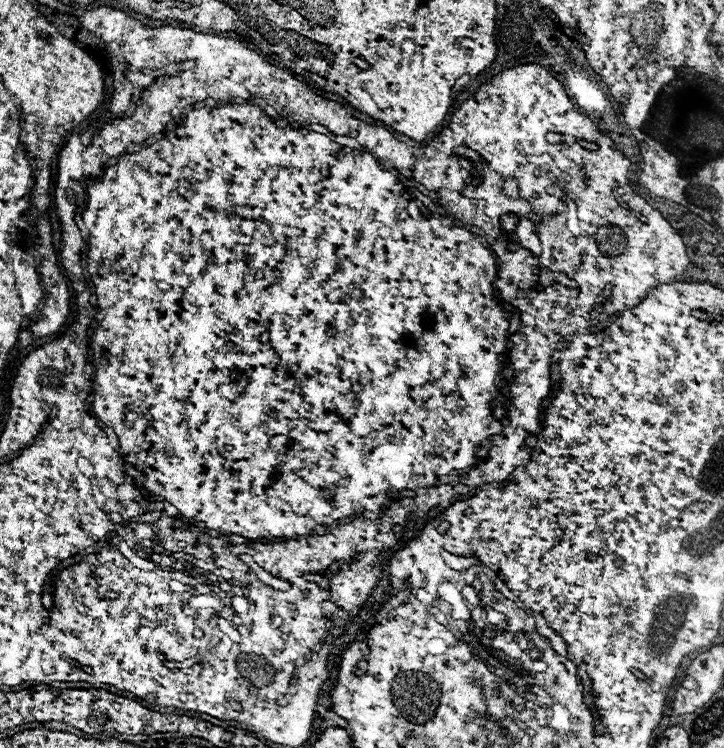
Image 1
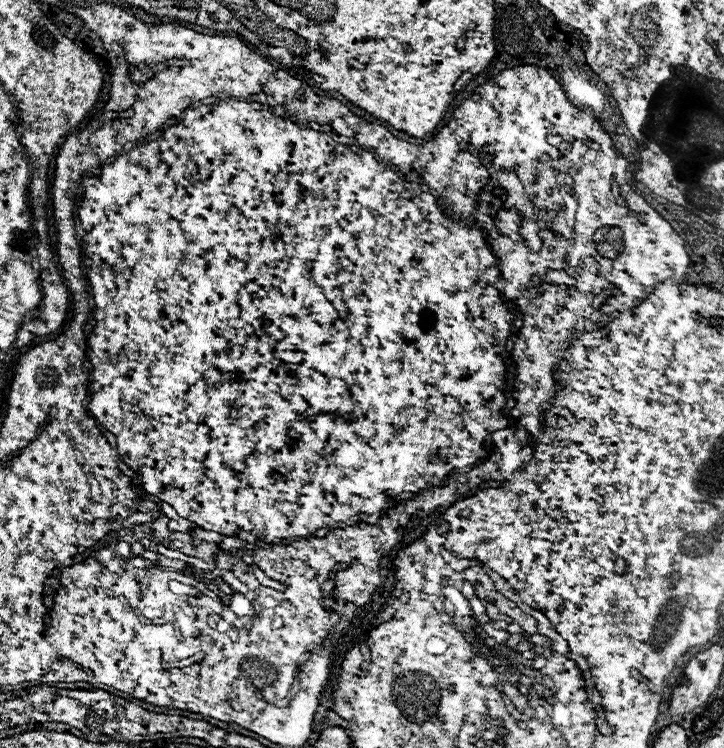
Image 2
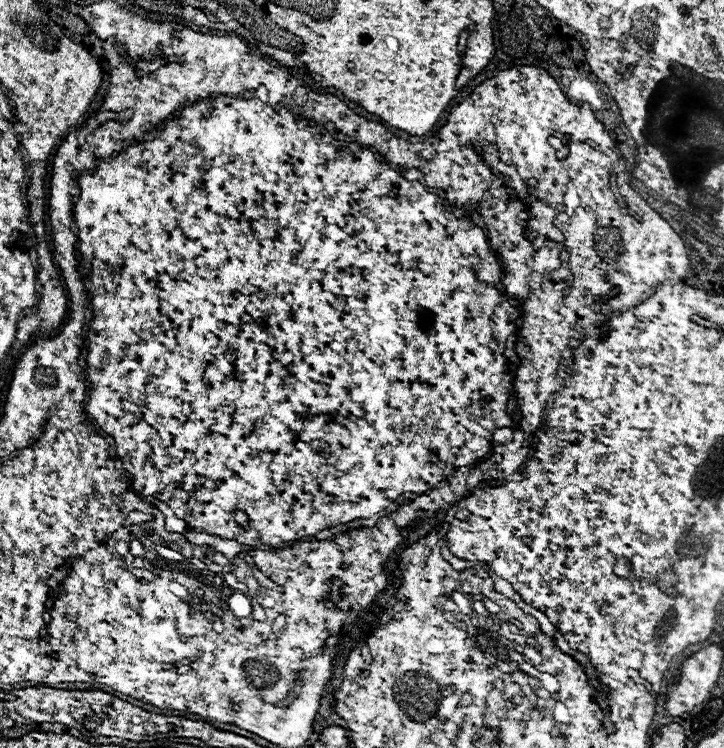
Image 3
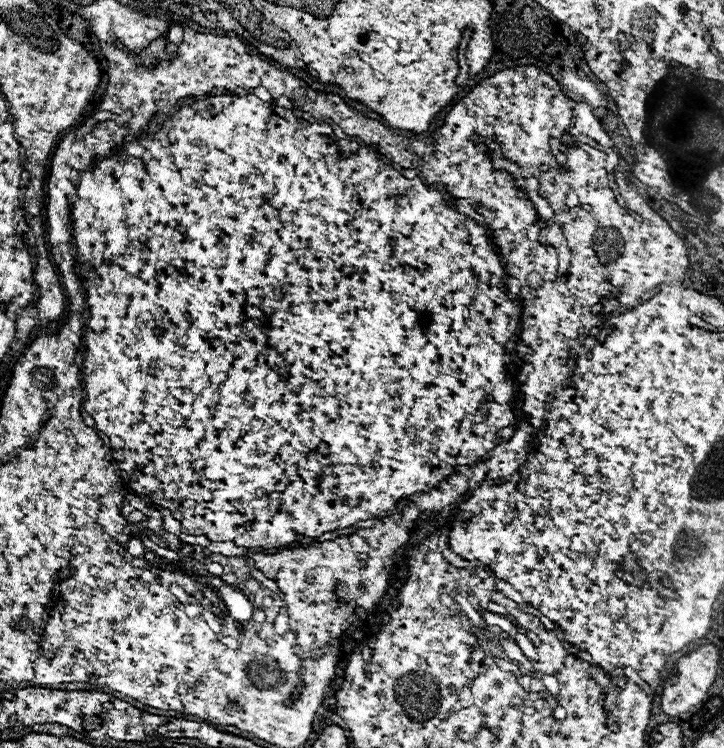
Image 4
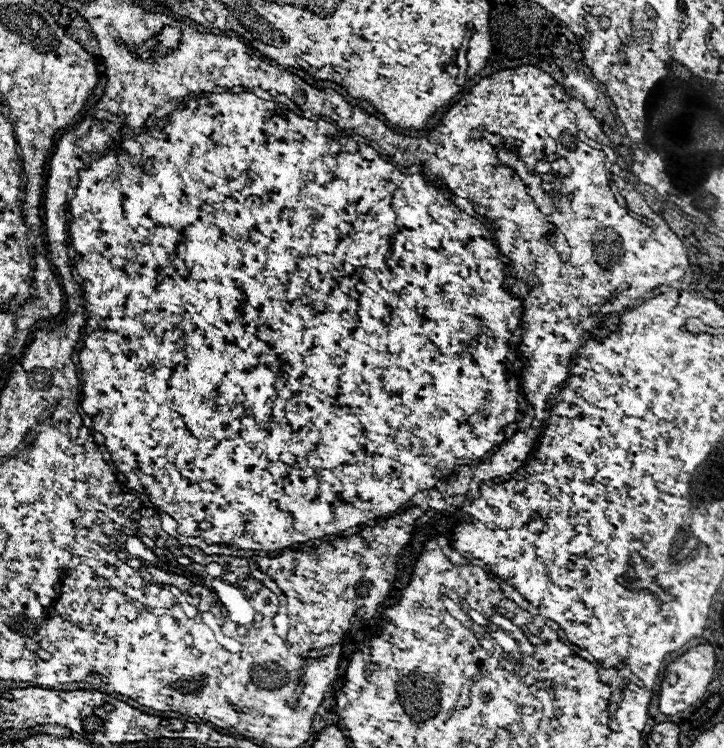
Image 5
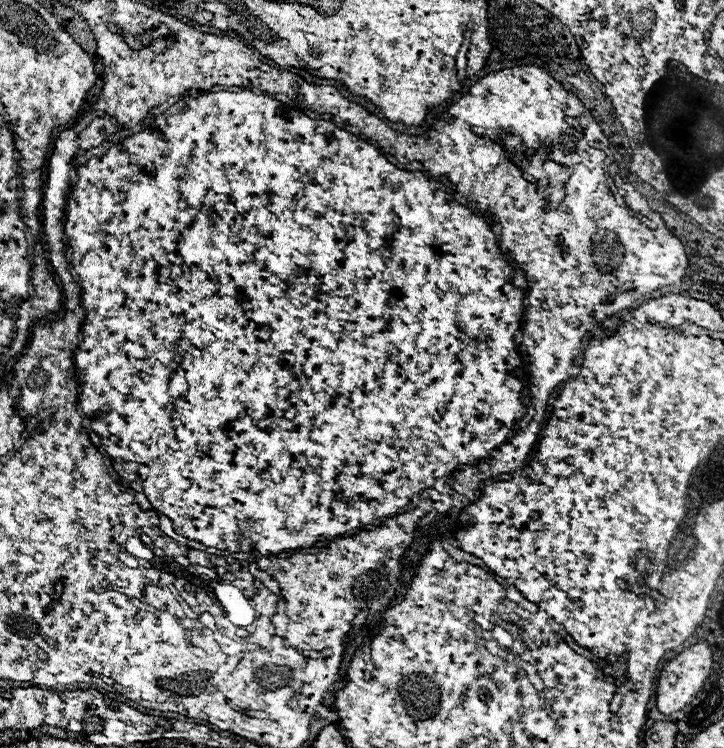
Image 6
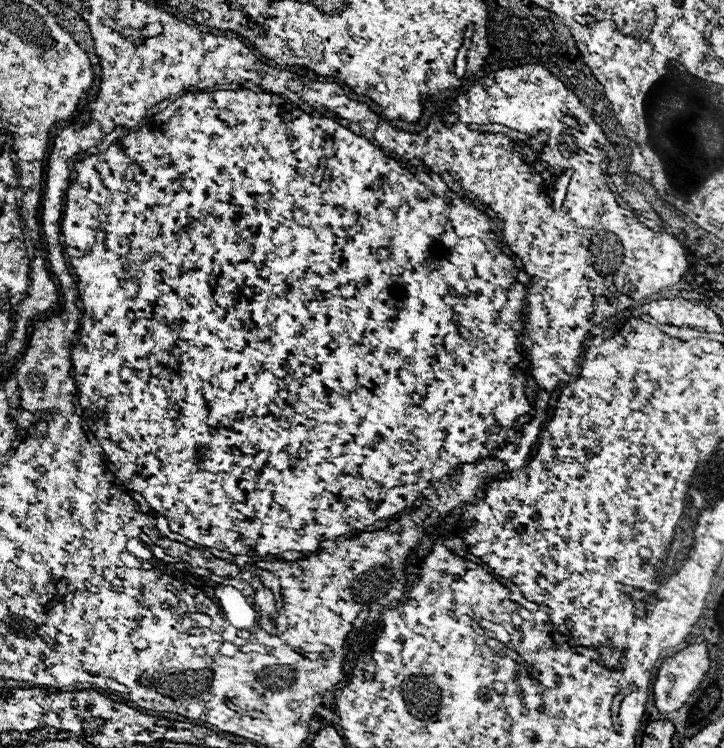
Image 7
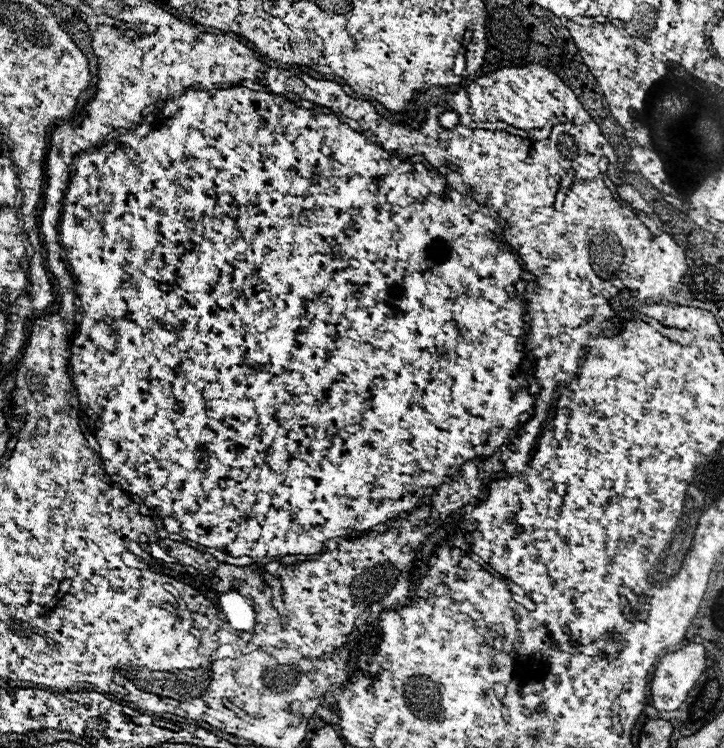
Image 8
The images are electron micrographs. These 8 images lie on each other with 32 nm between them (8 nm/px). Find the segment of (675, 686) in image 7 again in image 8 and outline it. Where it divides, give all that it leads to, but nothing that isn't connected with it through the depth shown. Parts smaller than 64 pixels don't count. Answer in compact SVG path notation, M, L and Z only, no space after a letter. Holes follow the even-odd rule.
M690 642L682 650L660 658L652 680L650 698L656 710L678 710L706 668L704 646Z

